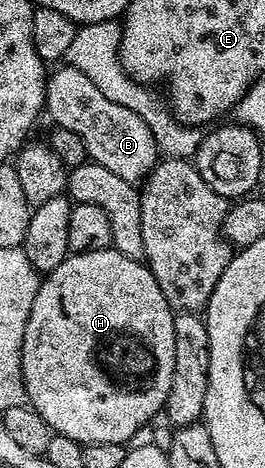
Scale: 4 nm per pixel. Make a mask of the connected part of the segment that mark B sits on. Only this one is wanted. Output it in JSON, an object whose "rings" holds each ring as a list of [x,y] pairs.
{"rings":[[[62,65],[54,70],[49,72],[46,81],[45,114],[50,114],[57,126],[76,133],[76,137],[84,141],[84,149],[93,162],[104,165],[104,169],[116,173],[116,177],[124,177],[129,183],[138,185],[145,181],[160,161],[152,129],[148,129],[132,109],[108,101],[108,97],[80,73],[80,69]]]}

